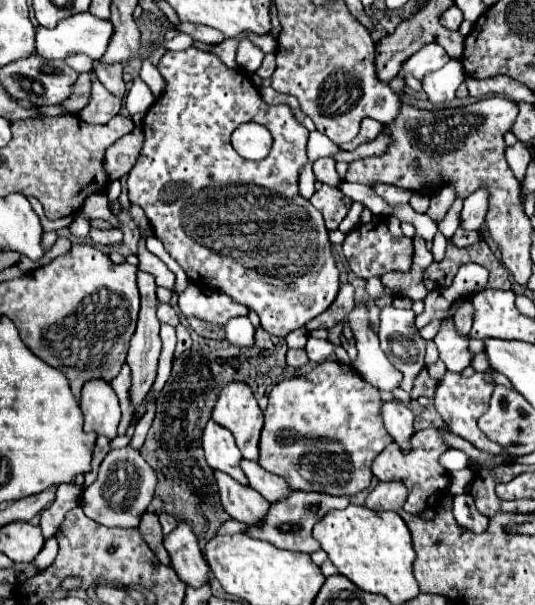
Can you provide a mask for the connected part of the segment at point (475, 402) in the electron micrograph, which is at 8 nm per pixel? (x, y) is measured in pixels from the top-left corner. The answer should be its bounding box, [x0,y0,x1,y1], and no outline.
[435,373,501,455]

